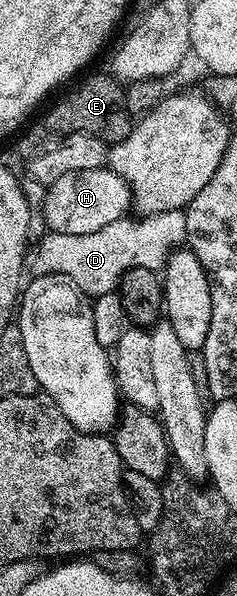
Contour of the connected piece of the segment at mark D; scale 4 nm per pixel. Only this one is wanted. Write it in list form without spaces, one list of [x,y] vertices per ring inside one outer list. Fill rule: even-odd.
[[[181,209],[154,214],[150,218],[151,237],[127,237],[127,221],[123,219],[110,223],[110,225],[103,227],[99,231],[93,231],[92,234],[67,235],[48,232],[39,239],[41,241],[36,249],[34,246],[29,265],[30,268],[31,265],[35,268],[34,272],[38,275],[65,275],[73,283],[77,283],[77,287],[81,287],[83,293],[94,299],[106,293],[116,292],[119,280],[123,278],[125,271],[129,271],[133,267],[145,267],[152,271],[162,270],[166,266],[168,259],[171,258],[171,254],[186,242],[186,218],[186,212]]]

